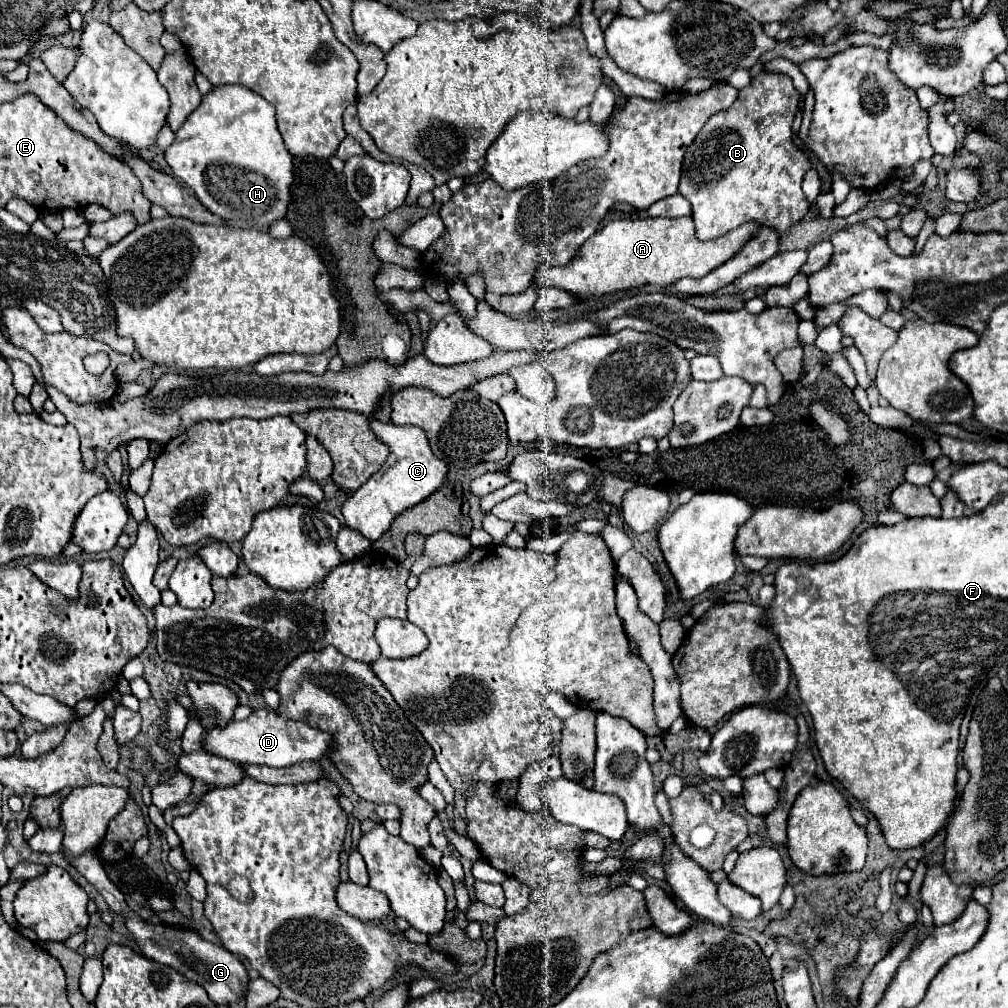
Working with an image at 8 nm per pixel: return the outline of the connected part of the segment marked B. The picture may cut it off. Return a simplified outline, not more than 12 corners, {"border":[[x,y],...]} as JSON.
{"border":[[760,72],[686,150],[698,240],[784,232],[812,168],[800,92]]}

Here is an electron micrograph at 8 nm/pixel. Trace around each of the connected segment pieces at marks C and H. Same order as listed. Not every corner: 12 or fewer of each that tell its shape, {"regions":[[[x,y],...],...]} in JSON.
{"regions":[[[370,420],[390,456],[342,504],[376,542],[444,484],[422,428]],[[216,86],[166,150],[224,220],[286,216],[294,162],[274,106]]]}

